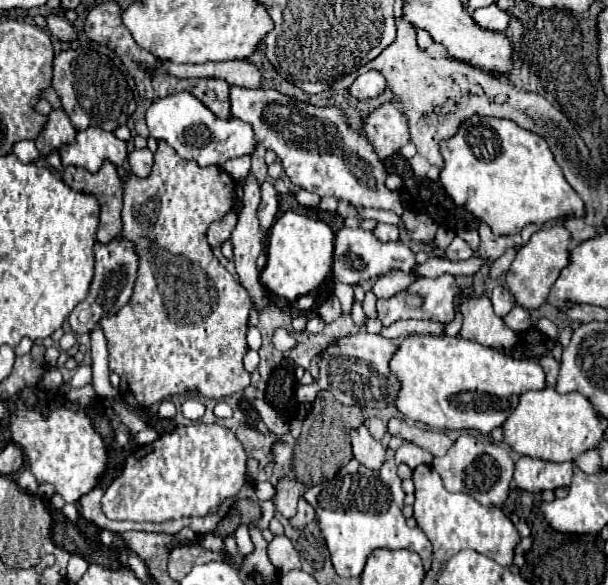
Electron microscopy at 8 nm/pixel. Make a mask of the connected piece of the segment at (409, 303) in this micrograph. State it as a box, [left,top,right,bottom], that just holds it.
[378,274,458,326]

